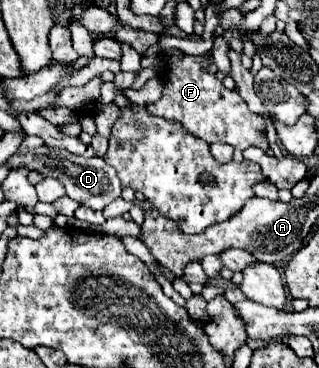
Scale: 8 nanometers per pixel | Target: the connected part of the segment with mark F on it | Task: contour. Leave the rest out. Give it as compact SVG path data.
M184 54L182 60L168 62L162 82L164 92L162 98L154 104L148 104L148 112L178 120L184 124L184 128L198 138L206 140L208 144L224 142L234 146L236 150L246 150L250 146L258 146L262 150L268 150L268 140L264 138L264 126L266 122L258 118L258 114L252 114L246 106L246 102L236 94L236 90L228 90L214 74L210 74L204 68L204 62L212 62L210 54L204 56L188 56Z

